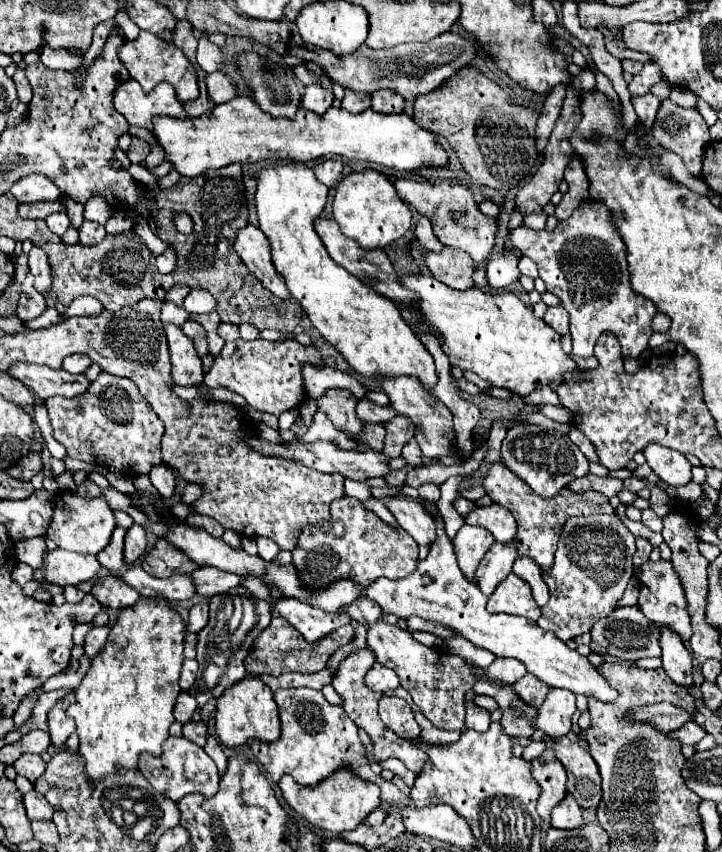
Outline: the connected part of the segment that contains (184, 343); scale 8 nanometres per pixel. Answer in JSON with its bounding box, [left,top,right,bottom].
[166,326,204,386]

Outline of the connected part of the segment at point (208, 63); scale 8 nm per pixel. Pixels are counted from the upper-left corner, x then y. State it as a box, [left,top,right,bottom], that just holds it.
[198,34,224,72]

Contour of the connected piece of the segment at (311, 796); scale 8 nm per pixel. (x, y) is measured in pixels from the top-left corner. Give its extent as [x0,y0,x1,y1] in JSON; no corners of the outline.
[280,770,380,834]

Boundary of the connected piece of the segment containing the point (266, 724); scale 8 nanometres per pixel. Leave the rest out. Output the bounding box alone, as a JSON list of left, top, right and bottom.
[216,678,280,748]

